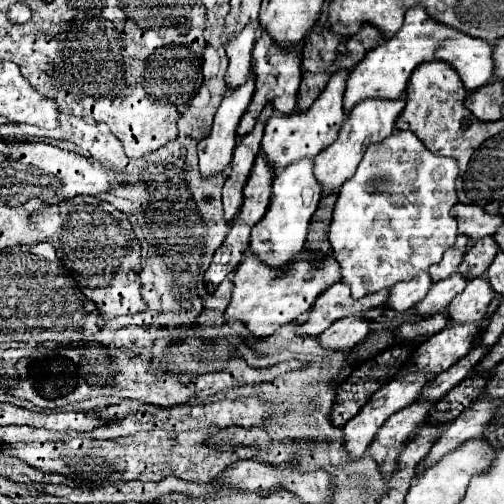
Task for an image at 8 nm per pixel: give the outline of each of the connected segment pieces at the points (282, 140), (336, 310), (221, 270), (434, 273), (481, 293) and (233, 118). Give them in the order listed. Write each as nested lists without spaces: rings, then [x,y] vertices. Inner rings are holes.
[[[339,70],[331,76],[327,88],[321,96],[311,104],[305,112],[291,112],[291,114],[273,114],[267,120],[265,134],[261,140],[261,150],[267,156],[273,168],[285,168],[293,160],[301,160],[305,156],[317,156],[329,144],[335,142],[339,128],[343,124],[343,92],[349,78],[349,70]]]
[[[337,282],[315,300],[309,320],[305,324],[301,324],[301,328],[297,332],[303,336],[319,336],[335,320],[371,310],[375,306],[383,306],[387,302],[387,298],[389,298],[389,290],[383,288],[381,292],[365,294],[361,300],[353,300],[349,284]]]
[[[209,266],[209,270],[205,272],[205,282],[209,286],[215,286],[219,284],[221,280],[225,280],[225,276],[233,270],[235,266]]]
[[[459,234],[459,236],[457,236],[455,244],[443,254],[443,260],[441,260],[439,264],[433,264],[433,266],[429,268],[429,274],[431,274],[433,282],[443,280],[443,278],[451,276],[451,274],[457,270],[457,266],[461,264],[461,260],[463,260],[463,256],[465,256],[465,252],[467,252],[469,242],[471,242],[471,238],[467,238],[465,234]]]
[[[473,278],[469,280],[465,292],[461,292],[461,296],[457,296],[457,300],[453,300],[453,304],[449,304],[447,312],[449,318],[455,324],[465,324],[465,322],[479,322],[485,318],[485,312],[493,300],[495,292],[493,288],[489,288],[489,280],[487,278]]]
[[[251,72],[245,84],[237,86],[237,90],[231,90],[223,98],[223,102],[221,102],[217,114],[215,114],[211,134],[199,142],[199,170],[201,170],[203,178],[213,176],[213,174],[217,174],[217,172],[221,172],[221,170],[225,170],[229,166],[231,156],[233,156],[233,148],[237,146],[237,126],[239,126],[239,120],[245,114],[251,98],[253,98],[253,90],[255,90],[255,76]]]

